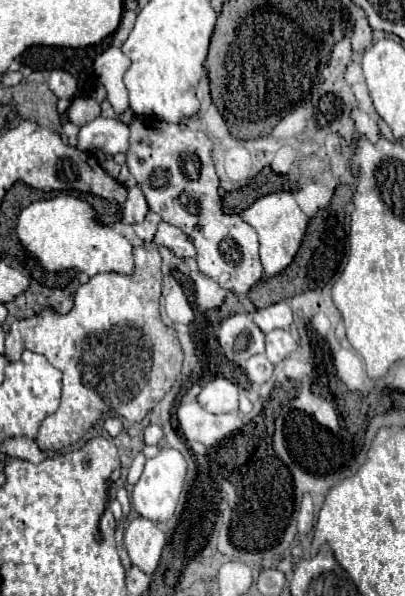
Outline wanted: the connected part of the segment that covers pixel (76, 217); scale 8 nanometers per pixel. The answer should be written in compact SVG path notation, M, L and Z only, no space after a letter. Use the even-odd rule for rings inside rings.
M60 194L56 198L38 200L26 206L18 216L16 234L20 242L40 260L44 270L58 272L76 268L88 276L102 272L128 276L134 270L134 238L141 243L152 241L160 222L158 214L149 212L141 223L124 224L120 221L112 226L100 226L94 220L94 210L90 204L72 194Z

